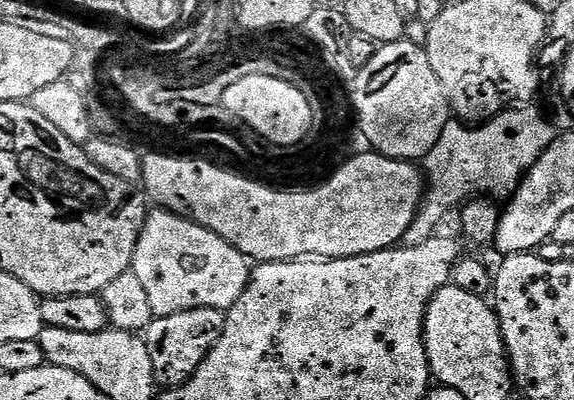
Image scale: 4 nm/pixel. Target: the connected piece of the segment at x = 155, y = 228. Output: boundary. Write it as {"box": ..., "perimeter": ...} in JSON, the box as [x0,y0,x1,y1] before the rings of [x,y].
{"box":[131,209,251,317],"perimeter":[[[153,209],[145,216],[131,270],[142,283],[154,316],[171,317],[171,313],[204,307],[228,312],[247,289],[251,263],[211,229],[174,211]]]}

